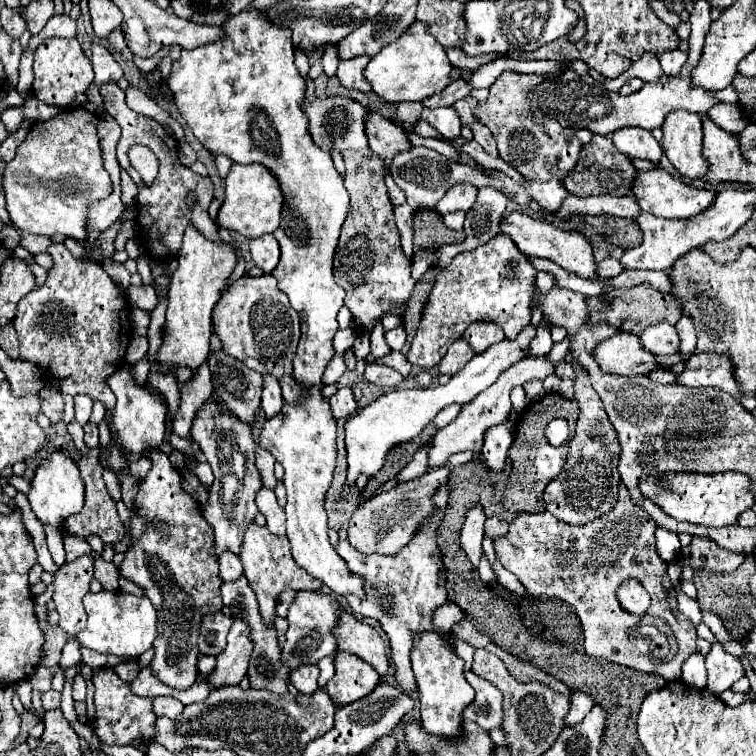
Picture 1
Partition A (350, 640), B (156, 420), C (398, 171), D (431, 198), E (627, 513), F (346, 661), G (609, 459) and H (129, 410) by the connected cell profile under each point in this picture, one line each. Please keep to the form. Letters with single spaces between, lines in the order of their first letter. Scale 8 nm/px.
A
B H
C D
E
F
G

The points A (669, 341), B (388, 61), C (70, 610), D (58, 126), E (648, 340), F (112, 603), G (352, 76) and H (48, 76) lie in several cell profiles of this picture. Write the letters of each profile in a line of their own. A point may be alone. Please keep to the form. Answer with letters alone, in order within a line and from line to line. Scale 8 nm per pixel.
A E
B
C
D
F
G
H

